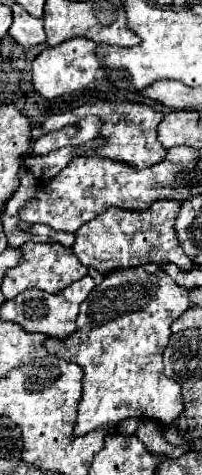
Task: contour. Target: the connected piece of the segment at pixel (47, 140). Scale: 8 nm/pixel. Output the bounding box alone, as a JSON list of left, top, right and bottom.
[29,126,73,154]

